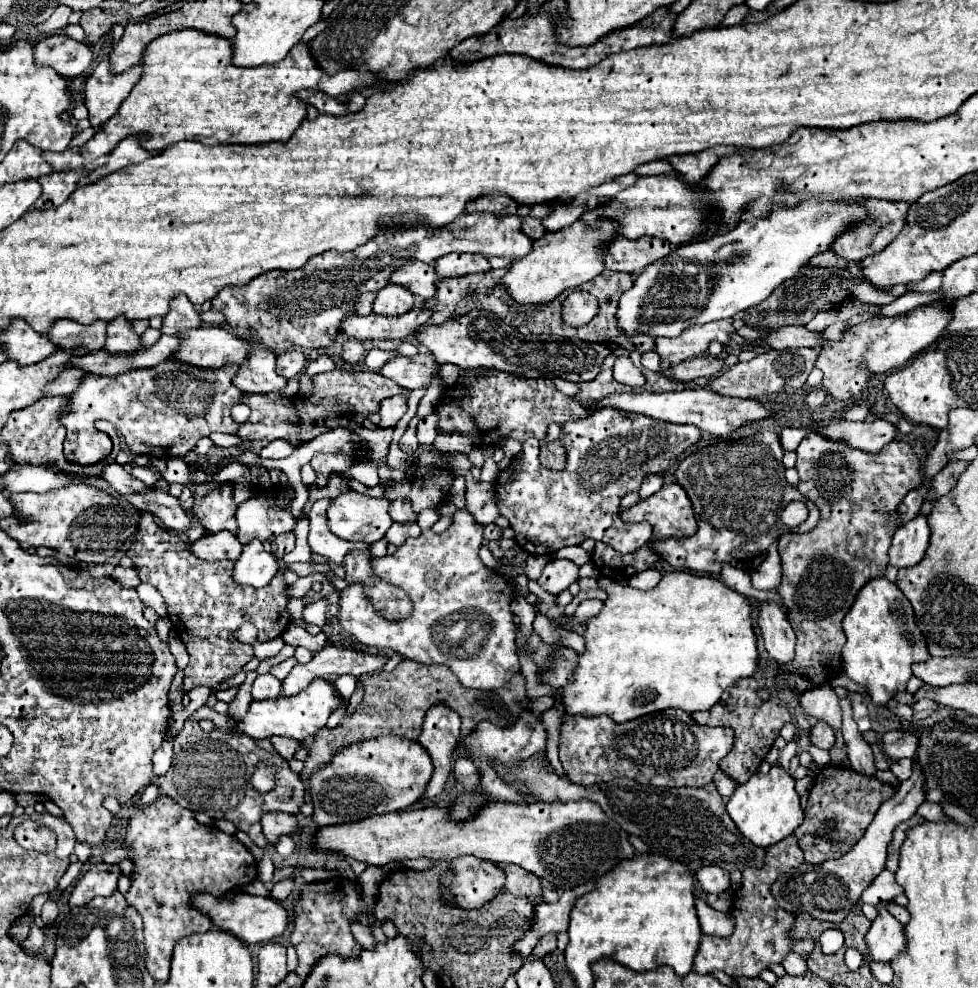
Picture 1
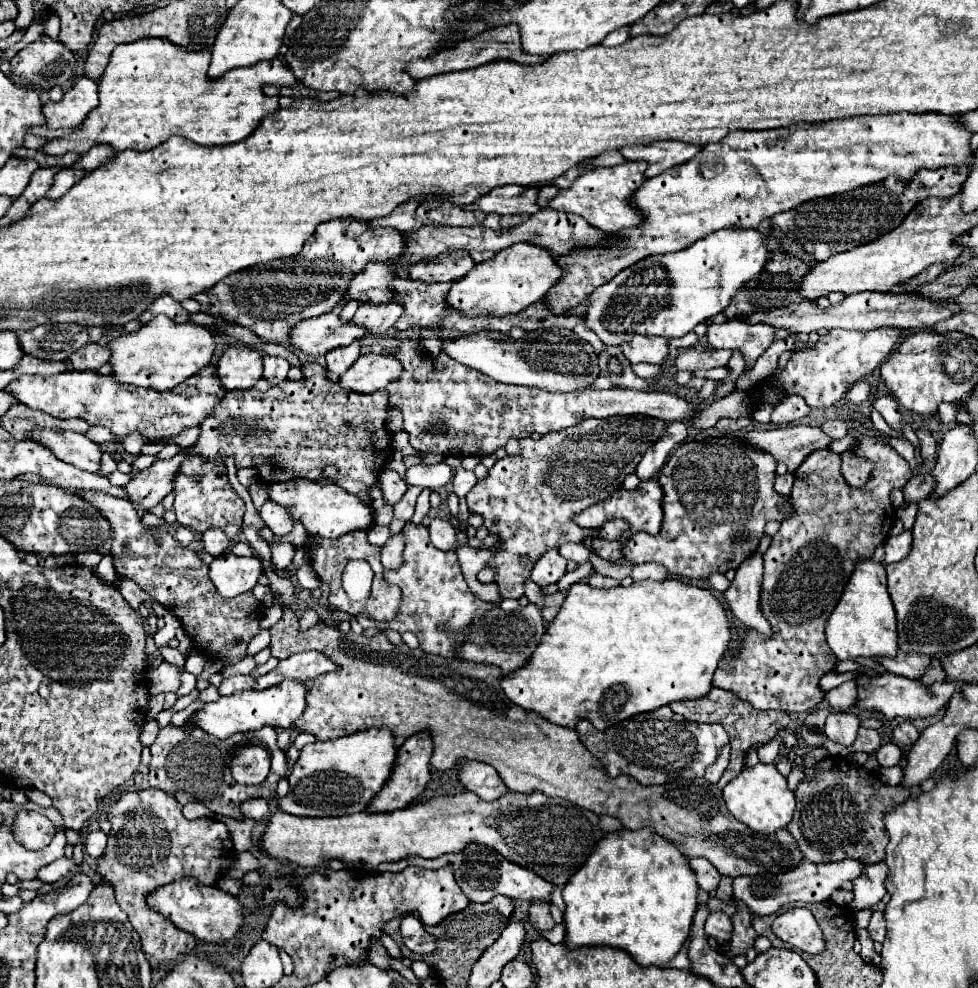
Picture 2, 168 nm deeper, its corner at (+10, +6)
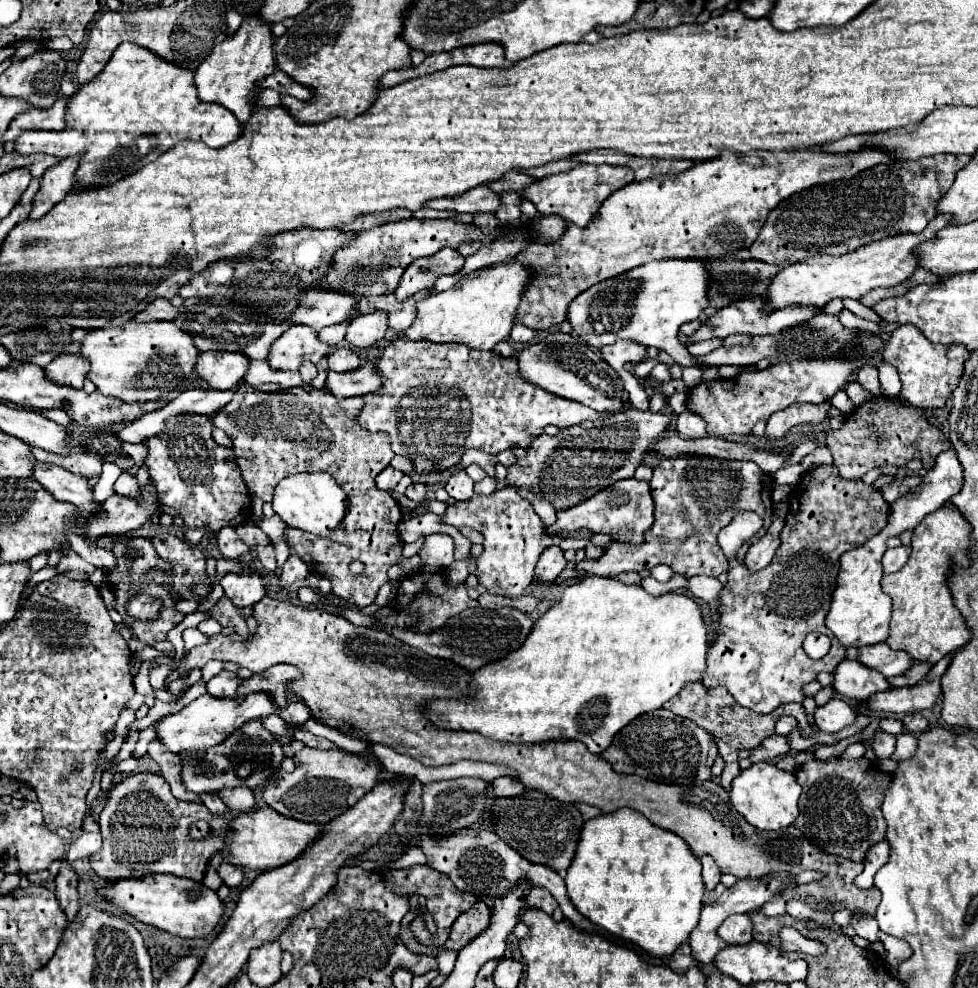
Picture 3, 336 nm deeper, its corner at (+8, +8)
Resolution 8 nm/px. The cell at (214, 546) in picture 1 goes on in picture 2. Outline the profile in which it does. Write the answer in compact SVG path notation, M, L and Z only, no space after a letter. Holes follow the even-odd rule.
M210 528L208 532L204 532L202 542L204 542L206 552L212 556L220 556L232 546L232 540L222 530L216 530L216 528Z

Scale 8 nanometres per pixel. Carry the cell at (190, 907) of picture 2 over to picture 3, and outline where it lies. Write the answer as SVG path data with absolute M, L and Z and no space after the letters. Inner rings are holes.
M148 874L144 878L118 880L110 888L104 888L100 896L116 902L124 912L140 922L182 938L206 938L214 932L224 914L224 904L214 890L206 888L202 882L172 874Z

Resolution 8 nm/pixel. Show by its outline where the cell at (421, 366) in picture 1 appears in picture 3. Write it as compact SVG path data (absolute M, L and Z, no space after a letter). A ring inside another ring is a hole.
M366 360L358 370L350 370L350 372L328 370L328 378L326 378L326 388L338 398L364 396L368 392L378 390L380 384L382 384L382 376L374 370L372 360Z

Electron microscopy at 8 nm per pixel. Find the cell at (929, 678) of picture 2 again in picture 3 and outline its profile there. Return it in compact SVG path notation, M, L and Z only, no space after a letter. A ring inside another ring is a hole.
M916 662L906 674L902 676L896 676L896 678L890 678L890 684L896 686L896 688L902 688L902 686L914 686L916 682L920 682L922 678L926 678L928 670L932 668L932 664L926 664L926 662Z

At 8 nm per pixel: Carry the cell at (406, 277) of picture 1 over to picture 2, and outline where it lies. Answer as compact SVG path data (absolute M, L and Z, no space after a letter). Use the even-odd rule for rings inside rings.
M378 262L378 264L366 264L364 270L360 270L348 284L342 304L348 300L356 300L360 304L382 304L384 300L392 298L392 292L388 290L388 284L396 278L396 264L392 262Z

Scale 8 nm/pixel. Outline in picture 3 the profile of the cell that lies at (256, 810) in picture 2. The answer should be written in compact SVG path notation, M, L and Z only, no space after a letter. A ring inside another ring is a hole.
M232 788L232 790L222 790L222 792L218 792L218 796L222 798L222 802L230 808L230 810L234 810L234 812L242 812L242 814L246 814L246 812L250 812L250 810L254 810L256 808L256 798L254 798L254 792L250 790L250 788Z

